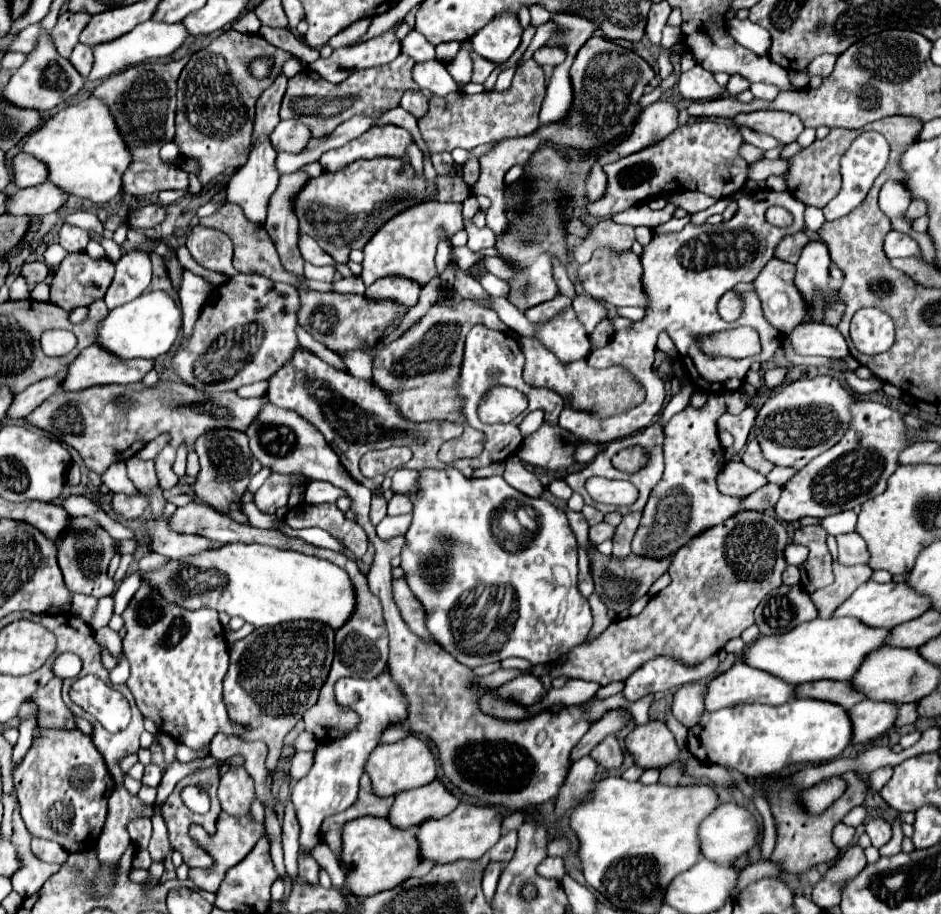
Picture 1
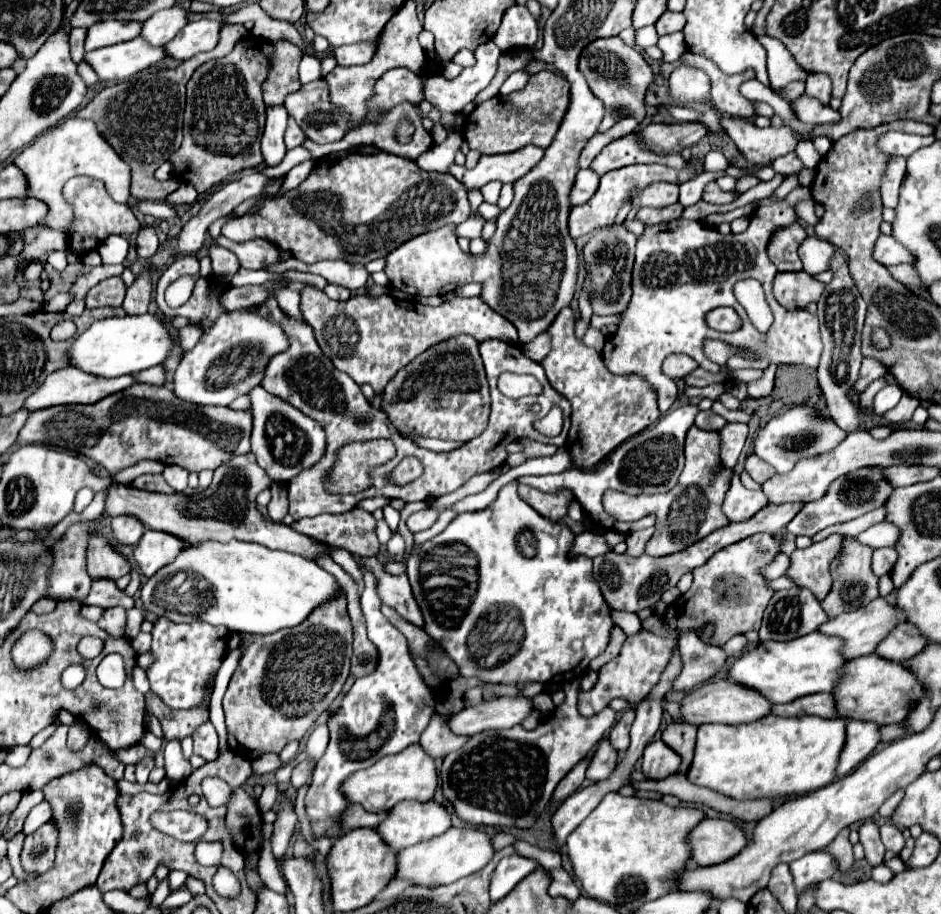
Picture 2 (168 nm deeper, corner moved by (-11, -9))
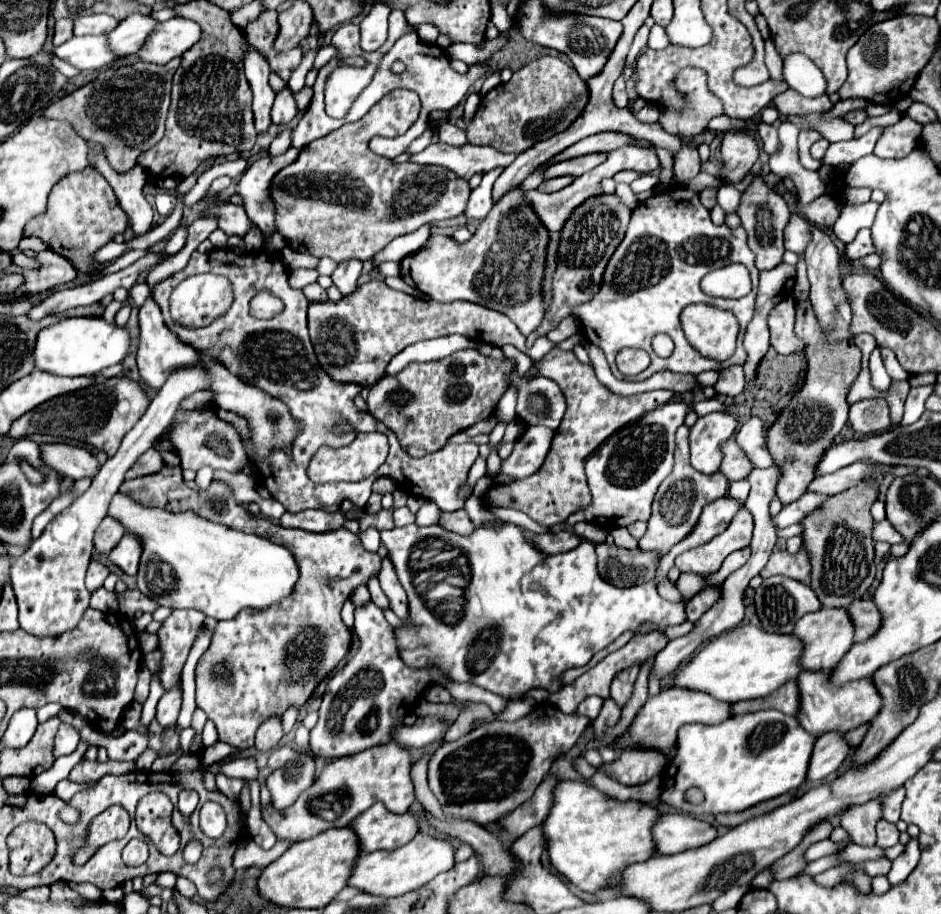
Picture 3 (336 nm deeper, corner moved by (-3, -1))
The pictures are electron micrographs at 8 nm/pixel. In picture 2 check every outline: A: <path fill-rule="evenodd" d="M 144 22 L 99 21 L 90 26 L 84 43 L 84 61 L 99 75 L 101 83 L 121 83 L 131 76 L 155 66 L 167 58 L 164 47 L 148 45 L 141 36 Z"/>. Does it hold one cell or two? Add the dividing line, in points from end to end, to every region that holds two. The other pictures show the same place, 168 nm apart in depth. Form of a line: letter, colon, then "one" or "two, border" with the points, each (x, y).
A: two, border (140, 35), (112, 45), (84, 53)

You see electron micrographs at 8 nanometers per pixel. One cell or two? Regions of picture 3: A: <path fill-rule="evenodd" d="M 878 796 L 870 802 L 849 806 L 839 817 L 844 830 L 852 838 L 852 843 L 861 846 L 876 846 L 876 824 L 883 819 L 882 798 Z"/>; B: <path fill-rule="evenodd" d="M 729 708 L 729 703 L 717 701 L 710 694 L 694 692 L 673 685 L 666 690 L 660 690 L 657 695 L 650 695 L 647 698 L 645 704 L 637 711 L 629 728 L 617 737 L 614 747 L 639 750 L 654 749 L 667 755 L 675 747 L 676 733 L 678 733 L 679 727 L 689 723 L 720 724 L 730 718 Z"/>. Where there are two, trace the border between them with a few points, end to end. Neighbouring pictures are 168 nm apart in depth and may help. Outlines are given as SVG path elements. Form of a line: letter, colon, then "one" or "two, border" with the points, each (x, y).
A: one
B: one

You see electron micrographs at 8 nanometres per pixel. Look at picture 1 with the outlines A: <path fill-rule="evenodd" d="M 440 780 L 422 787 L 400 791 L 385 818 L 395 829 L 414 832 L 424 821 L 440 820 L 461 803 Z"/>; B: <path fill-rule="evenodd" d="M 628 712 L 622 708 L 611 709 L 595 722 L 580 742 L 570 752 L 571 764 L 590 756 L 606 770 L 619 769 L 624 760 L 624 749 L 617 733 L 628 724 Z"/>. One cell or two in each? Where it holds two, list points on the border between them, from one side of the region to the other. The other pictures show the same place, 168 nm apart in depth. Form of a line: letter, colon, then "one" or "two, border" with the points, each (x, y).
A: one
B: two, border (615, 734), (608, 734), (589, 753), (590, 755)

